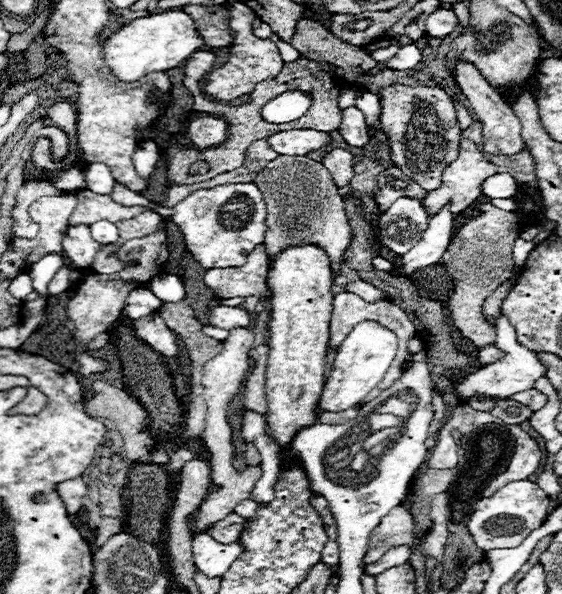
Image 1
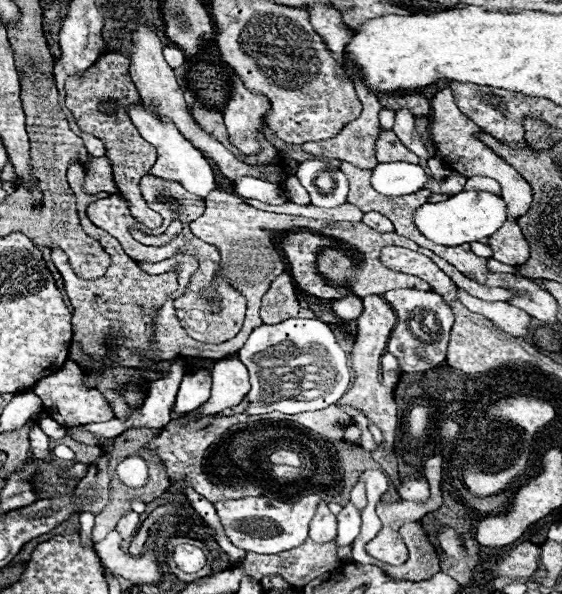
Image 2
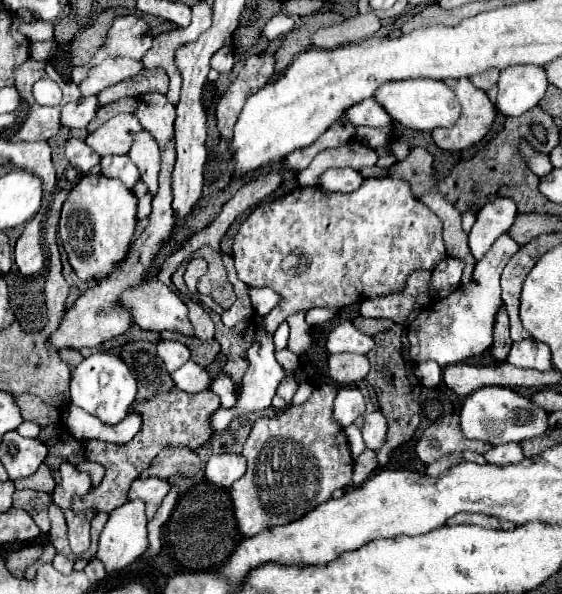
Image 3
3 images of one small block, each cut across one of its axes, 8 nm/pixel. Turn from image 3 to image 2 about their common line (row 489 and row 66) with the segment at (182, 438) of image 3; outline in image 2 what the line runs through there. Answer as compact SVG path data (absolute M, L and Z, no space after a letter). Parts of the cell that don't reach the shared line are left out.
M106 54L94 66L90 66L80 78L66 80L66 106L74 114L82 132L98 136L106 146L106 158L112 162L114 182L118 186L118 194L128 202L132 216L136 222L144 224L146 228L160 228L162 216L148 208L140 194L140 178L150 174L156 162L156 150L142 140L134 124L130 122L128 108L132 104L140 104L140 96L136 86L128 74L130 60L122 54Z

